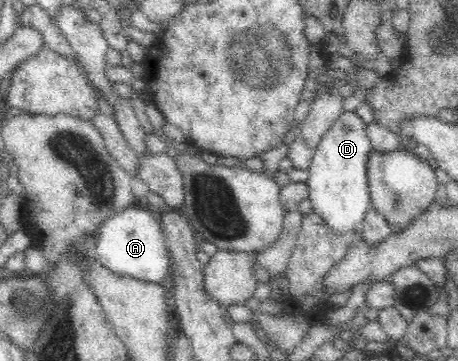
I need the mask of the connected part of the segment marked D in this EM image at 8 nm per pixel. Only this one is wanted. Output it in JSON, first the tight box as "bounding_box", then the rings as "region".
{"bounding_box":[308,112,373,233],"region":[[[342,112],[322,136],[308,171],[312,212],[335,233],[360,233],[366,213],[371,209],[367,169],[373,148],[366,135],[366,124],[354,112]]]}

